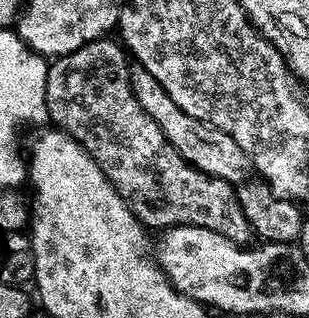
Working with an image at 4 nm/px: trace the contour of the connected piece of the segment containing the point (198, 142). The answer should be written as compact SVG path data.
M132 67L130 80L136 100L151 114L151 118L155 118L156 124L165 132L165 136L175 146L180 156L194 168L232 184L240 183L238 181L242 172L252 171L252 157L249 157L230 135L181 111L166 91L159 86L158 80L145 68Z

